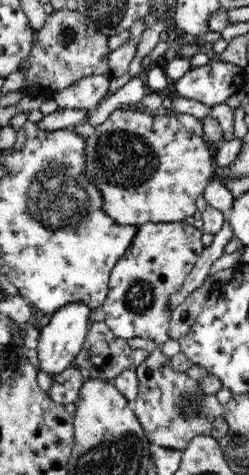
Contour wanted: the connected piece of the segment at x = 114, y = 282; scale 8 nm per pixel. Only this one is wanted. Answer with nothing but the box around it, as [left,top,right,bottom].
[102,221,205,346]

